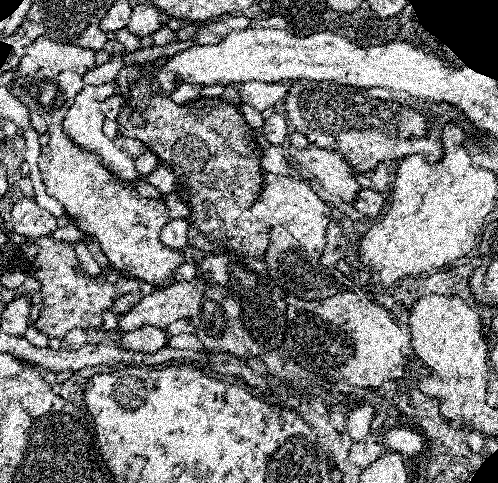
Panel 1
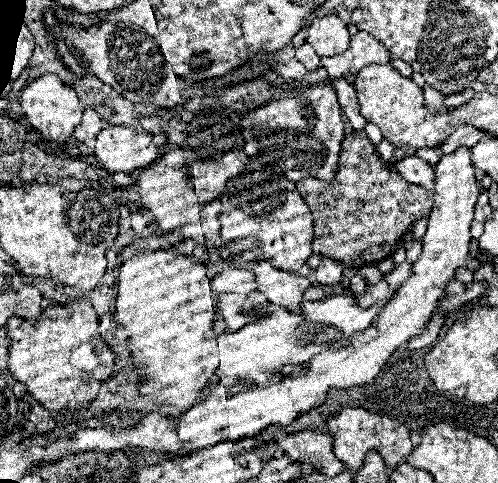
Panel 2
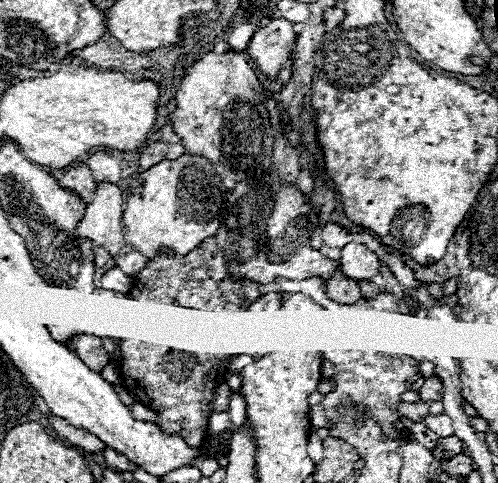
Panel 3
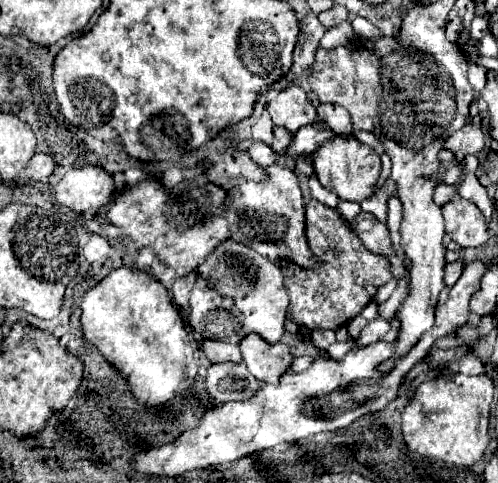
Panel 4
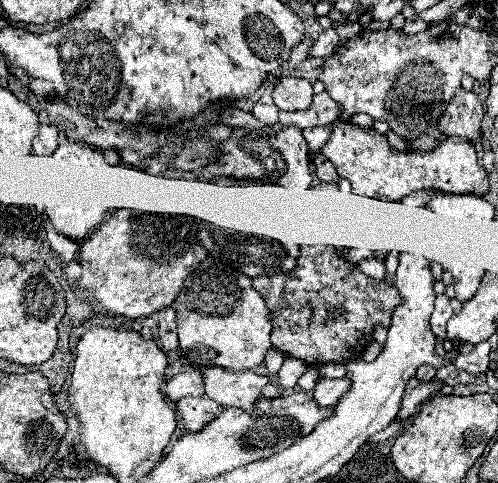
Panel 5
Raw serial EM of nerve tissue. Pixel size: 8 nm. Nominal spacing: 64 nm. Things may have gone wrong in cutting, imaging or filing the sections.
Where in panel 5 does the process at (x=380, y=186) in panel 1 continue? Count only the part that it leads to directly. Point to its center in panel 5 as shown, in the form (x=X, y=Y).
(x=198, y=411)

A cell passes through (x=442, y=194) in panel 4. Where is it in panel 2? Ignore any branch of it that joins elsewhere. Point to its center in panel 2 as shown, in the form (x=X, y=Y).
(x=467, y=136)

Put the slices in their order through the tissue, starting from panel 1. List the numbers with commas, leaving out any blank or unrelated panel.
1, 3, 5, 2, 4

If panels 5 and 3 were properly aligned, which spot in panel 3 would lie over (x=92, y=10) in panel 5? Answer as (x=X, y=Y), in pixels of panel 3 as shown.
(x=411, y=65)

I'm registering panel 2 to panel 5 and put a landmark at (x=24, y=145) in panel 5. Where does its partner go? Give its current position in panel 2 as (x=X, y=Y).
(x=67, y=126)

